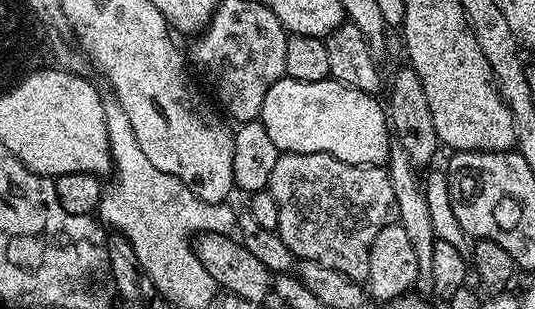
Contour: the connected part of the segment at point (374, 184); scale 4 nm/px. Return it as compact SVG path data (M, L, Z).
M281 153L275 163L275 171L271 171L271 179L269 180L267 192L269 192L275 199L275 203L279 206L279 223L276 227L277 234L281 236L283 243L287 243L287 247L293 253L294 258L314 260L315 263L322 264L323 267L333 268L335 271L341 272L344 276L349 277L355 282L368 282L369 272L371 271L369 252L371 251L371 243L375 243L375 235L379 235L379 231L383 231L383 227L398 224L395 191L391 188L388 168L380 165L352 165L351 163L343 163L326 153Z

